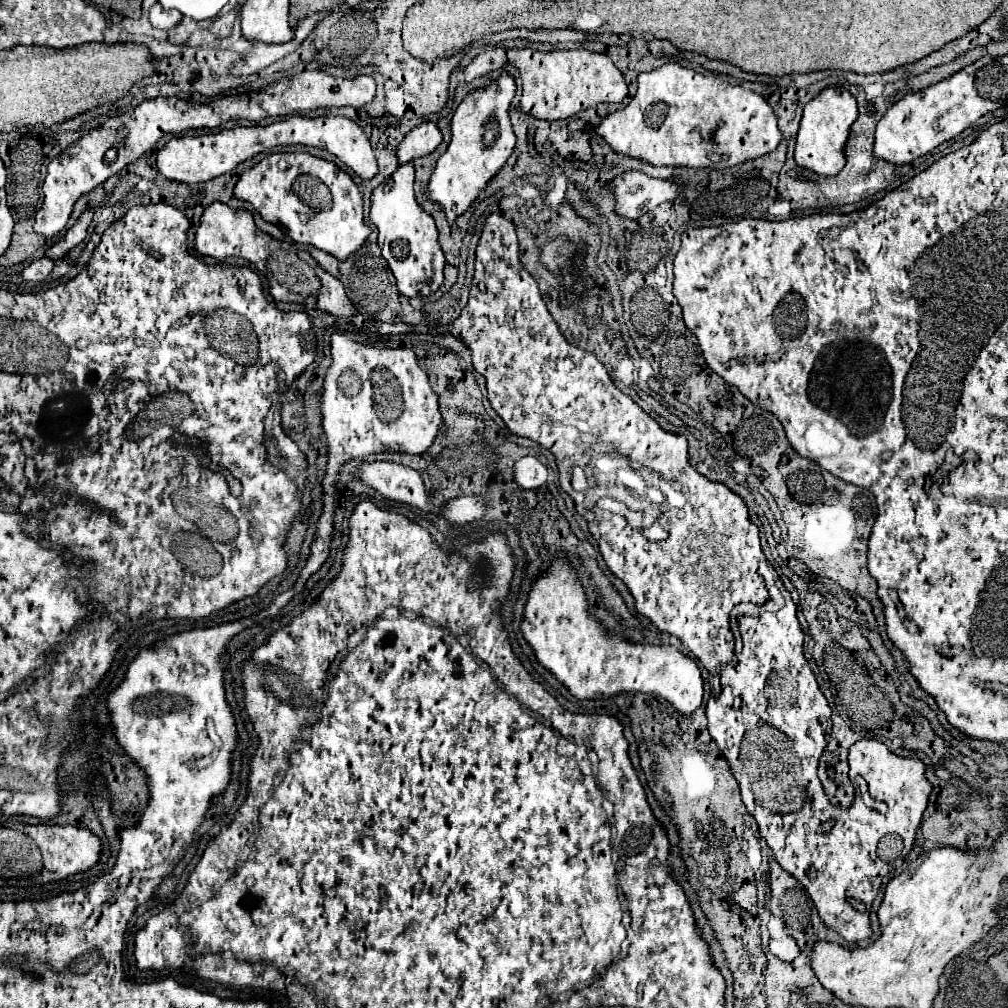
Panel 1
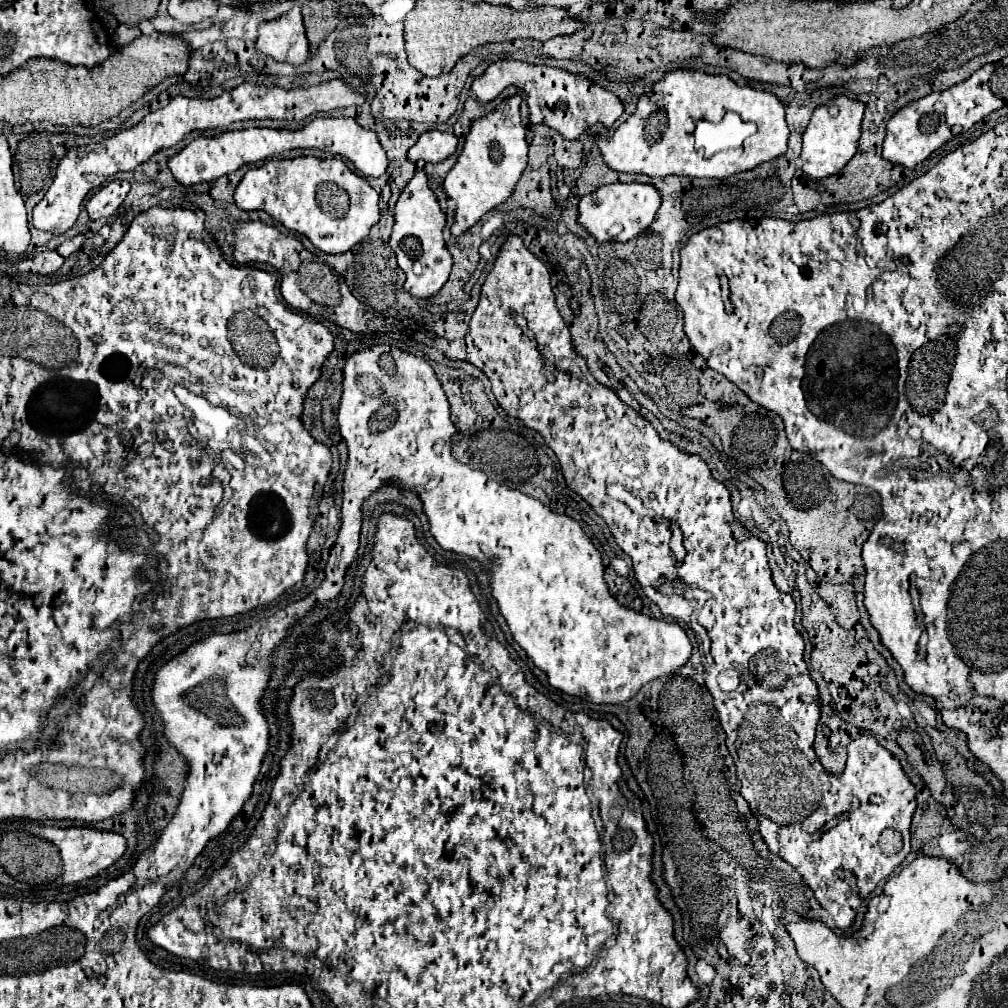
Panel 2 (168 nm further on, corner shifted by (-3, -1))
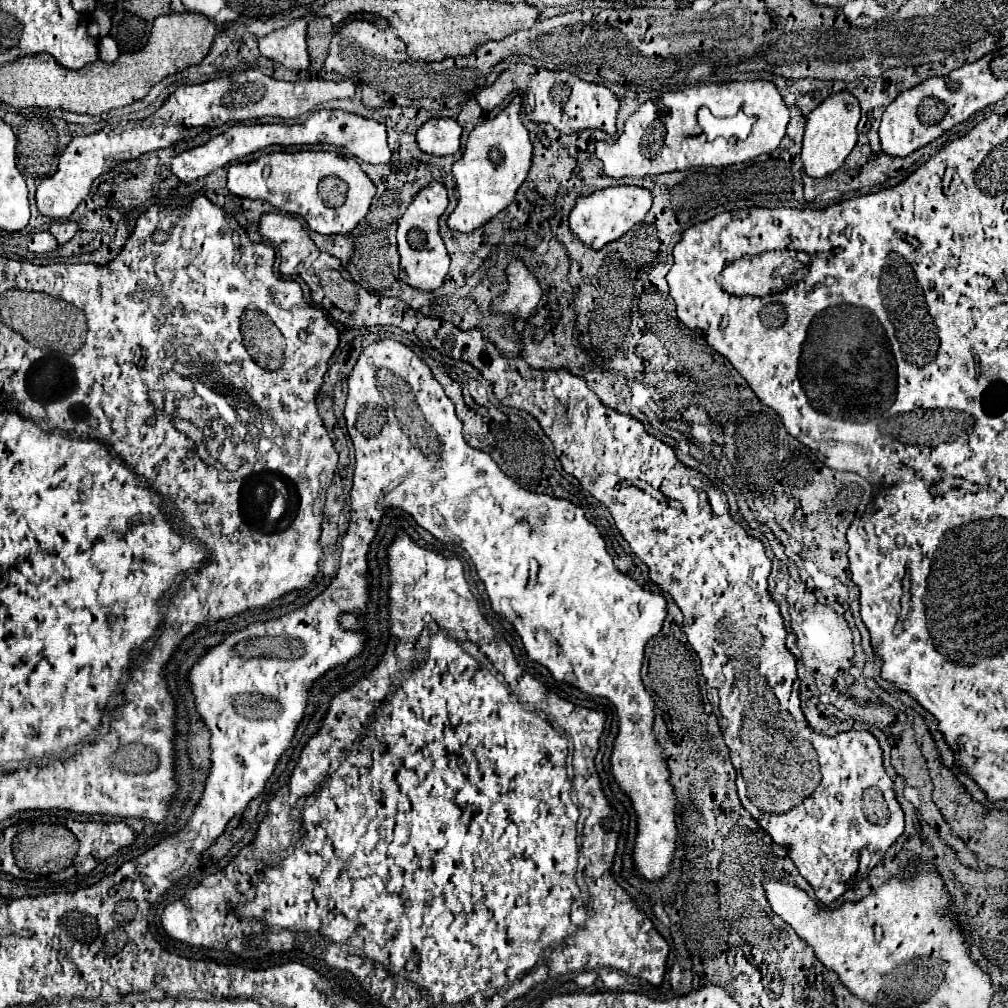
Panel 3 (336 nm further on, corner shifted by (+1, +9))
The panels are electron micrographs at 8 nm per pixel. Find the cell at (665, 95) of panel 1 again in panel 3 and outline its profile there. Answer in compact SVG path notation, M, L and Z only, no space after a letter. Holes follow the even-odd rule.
M744 80L732 84L702 84L686 88L682 92L666 92L660 98L646 100L624 122L624 132L614 144L596 142L596 156L602 160L604 172L614 178L656 176L674 170L688 170L692 166L730 166L776 150L780 140L784 138L788 120L788 108L772 82ZM700 106L710 108L712 114L721 117L734 116L740 108L746 108L748 114L750 108L750 114L756 116L756 122L746 142L736 142L732 144L732 148L724 148L718 152L718 148L712 148L712 144L702 146L688 140L700 134L700 126L696 122L696 112Z

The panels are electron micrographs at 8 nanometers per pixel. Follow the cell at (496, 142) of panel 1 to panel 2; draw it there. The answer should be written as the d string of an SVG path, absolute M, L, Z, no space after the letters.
M516 94L500 104L492 114L476 120L466 136L464 150L458 156L456 166L448 172L444 180L444 190L448 198L456 202L456 216L450 232L454 236L464 234L480 218L506 202L514 192L522 172L528 166L528 142L524 138L524 128L520 124L520 102L522 98Z

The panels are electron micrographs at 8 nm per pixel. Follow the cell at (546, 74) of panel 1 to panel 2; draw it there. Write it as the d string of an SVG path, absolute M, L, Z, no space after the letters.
M500 60L490 64L488 70L474 80L472 90L476 92L480 104L488 104L496 100L506 86L516 86L526 94L526 104L530 108L532 124L548 124L550 128L558 130L564 138L570 140L578 138L594 124L602 124L610 128L614 120L618 120L620 114L624 112L622 102L610 90L600 88L590 80L584 80L564 70L548 68L548 66L532 66L520 60Z

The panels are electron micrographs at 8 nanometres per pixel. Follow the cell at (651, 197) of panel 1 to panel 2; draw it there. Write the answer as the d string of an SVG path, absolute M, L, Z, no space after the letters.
M638 182L608 184L580 200L578 222L588 234L596 238L596 242L606 242L606 240L628 242L652 224L658 208L660 208L660 192L650 184L638 184Z

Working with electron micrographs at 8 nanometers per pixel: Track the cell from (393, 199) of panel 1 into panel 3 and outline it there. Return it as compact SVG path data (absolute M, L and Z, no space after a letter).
M430 182L424 186L404 212L404 216L398 220L398 254L400 254L400 268L404 272L404 282L412 288L432 292L442 286L444 276L448 274L450 256L446 252L444 240L438 232L438 220L448 208L448 196L446 188L440 182Z

